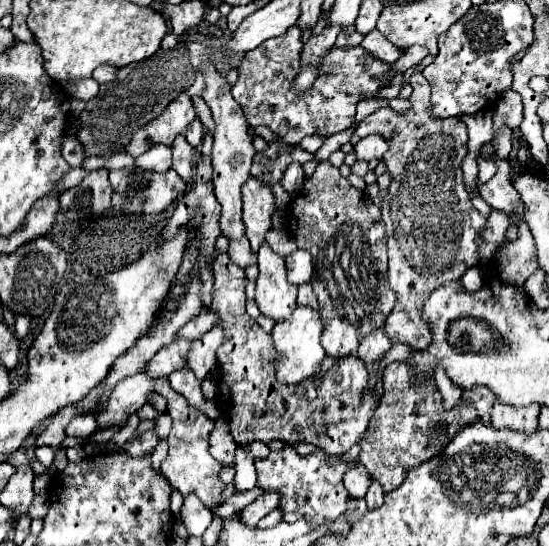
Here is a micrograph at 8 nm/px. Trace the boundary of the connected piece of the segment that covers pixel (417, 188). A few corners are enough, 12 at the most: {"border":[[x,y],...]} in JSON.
{"border":[[411,75],[405,117],[355,133],[389,137],[385,321],[423,351],[423,301],[479,263],[487,219],[463,185],[467,127],[431,117]]}

